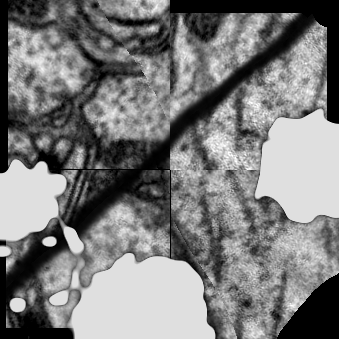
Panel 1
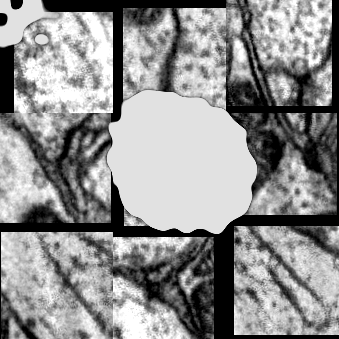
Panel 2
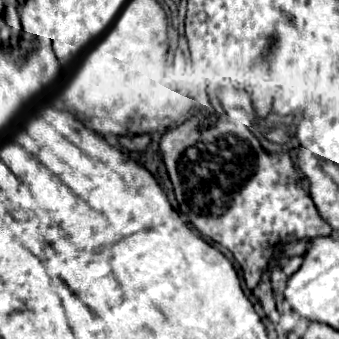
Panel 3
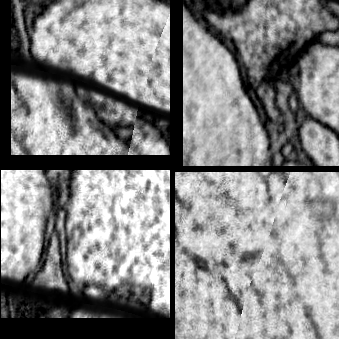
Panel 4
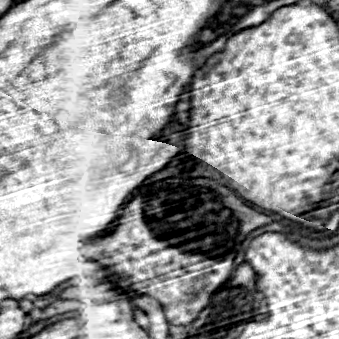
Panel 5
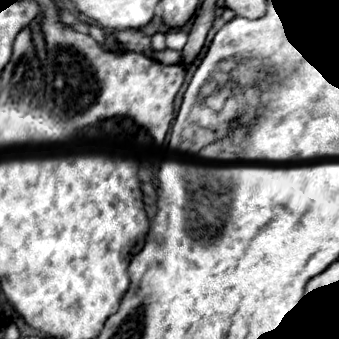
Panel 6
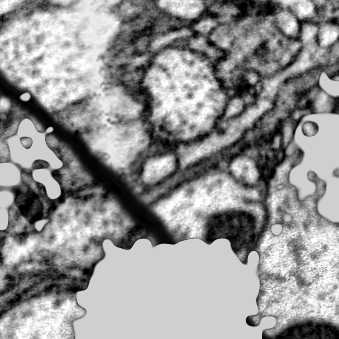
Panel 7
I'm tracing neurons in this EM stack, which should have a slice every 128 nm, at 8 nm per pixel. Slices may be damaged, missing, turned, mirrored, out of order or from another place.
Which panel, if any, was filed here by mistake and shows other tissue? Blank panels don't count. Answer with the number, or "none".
7

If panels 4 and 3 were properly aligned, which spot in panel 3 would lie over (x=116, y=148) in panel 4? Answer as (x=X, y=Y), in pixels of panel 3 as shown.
(x=114, y=157)

